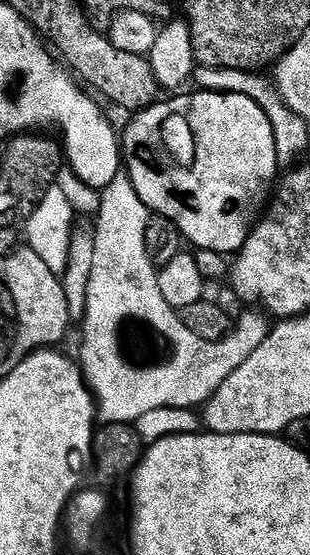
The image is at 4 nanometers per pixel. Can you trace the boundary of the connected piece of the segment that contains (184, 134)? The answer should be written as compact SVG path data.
M195 89L184 99L175 98L179 97L164 98L138 112L127 132L122 132L121 159L125 173L148 210L169 217L181 229L184 240L190 246L192 243L192 248L234 256L264 214L281 171L273 125L262 105L248 95Z

